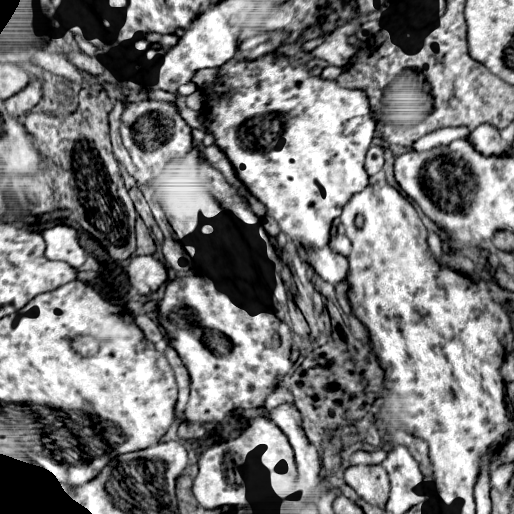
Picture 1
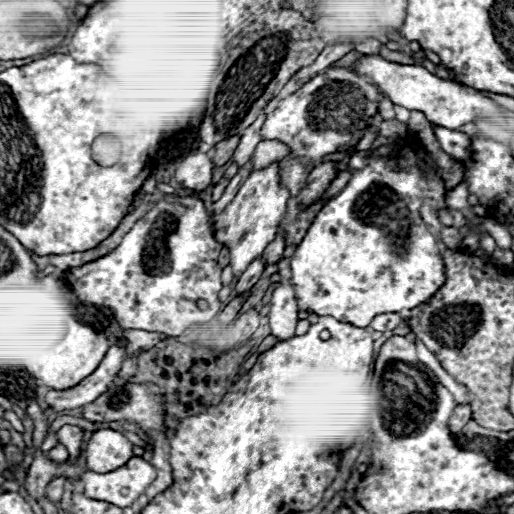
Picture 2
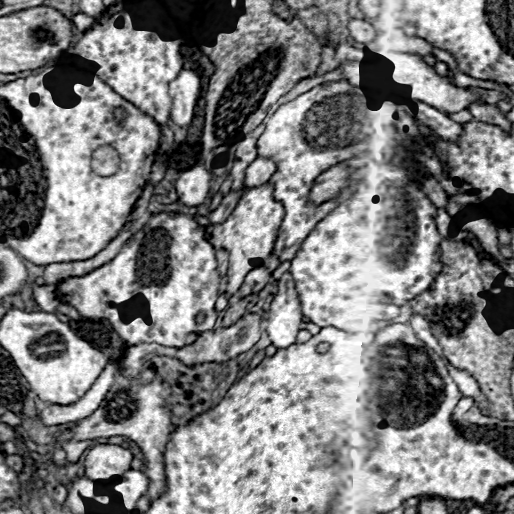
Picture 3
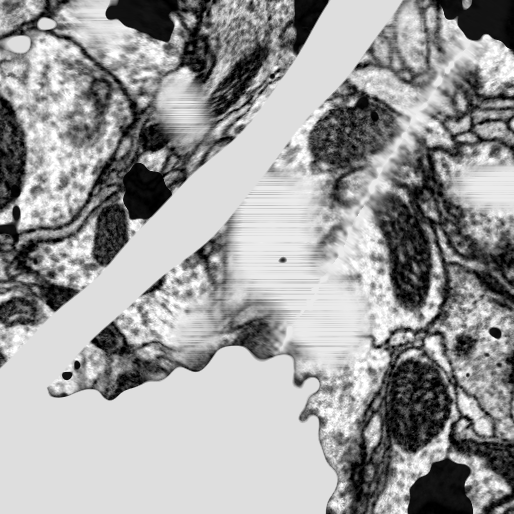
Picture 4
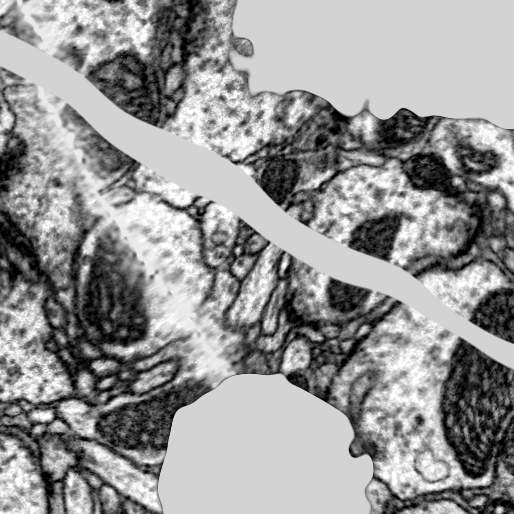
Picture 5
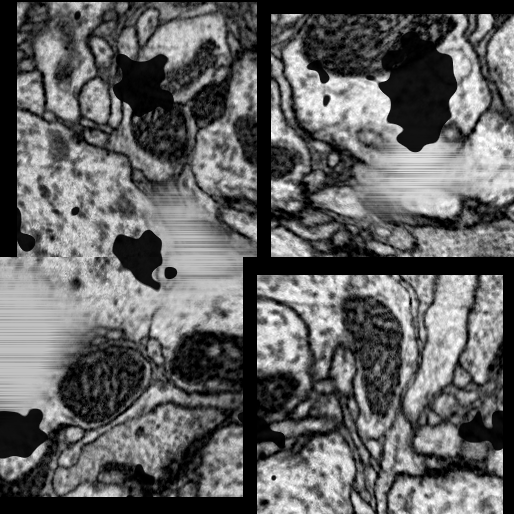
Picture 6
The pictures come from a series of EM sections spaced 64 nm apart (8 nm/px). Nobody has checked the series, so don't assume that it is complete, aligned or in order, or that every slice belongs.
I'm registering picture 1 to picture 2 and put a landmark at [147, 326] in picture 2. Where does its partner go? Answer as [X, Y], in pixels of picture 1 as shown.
[273, 387]

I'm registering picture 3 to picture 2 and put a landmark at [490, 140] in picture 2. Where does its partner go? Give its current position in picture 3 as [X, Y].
[490, 129]

